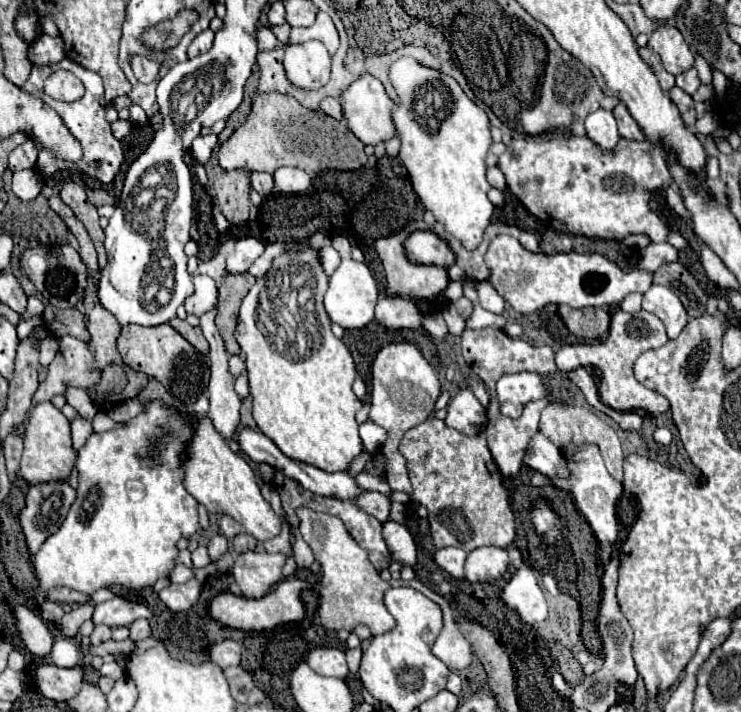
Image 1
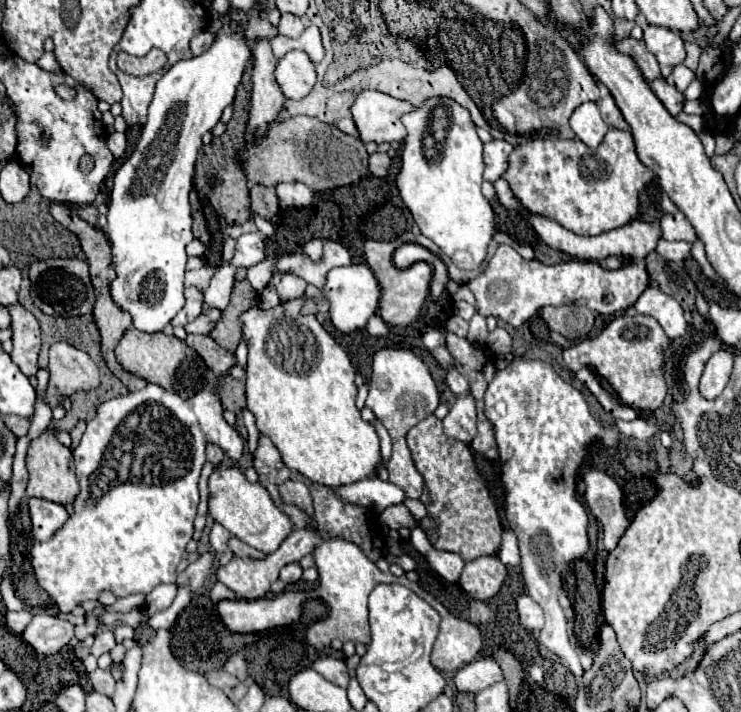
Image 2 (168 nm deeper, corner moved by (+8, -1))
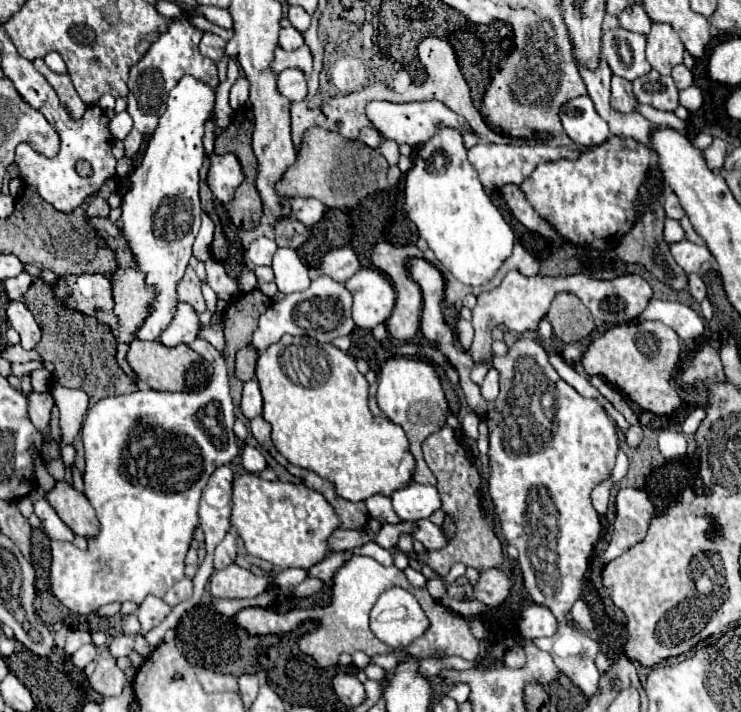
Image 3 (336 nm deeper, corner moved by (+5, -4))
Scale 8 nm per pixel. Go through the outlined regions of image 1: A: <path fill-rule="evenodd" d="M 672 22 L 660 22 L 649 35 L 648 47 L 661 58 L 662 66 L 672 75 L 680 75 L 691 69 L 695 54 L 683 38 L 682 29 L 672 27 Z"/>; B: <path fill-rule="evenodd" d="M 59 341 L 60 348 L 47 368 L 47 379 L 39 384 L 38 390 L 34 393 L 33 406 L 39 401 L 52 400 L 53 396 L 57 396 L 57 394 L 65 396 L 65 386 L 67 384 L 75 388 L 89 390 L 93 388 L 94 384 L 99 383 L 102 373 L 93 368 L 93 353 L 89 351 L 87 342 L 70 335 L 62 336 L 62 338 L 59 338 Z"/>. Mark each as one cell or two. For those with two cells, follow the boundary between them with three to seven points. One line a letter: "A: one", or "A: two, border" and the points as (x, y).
A: one
B: one

